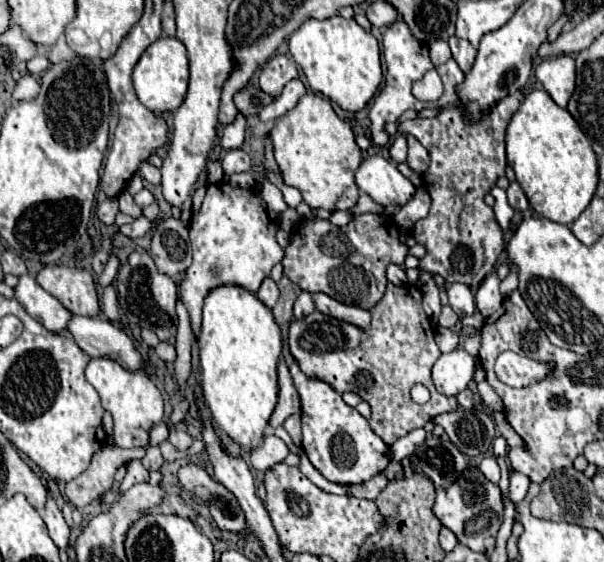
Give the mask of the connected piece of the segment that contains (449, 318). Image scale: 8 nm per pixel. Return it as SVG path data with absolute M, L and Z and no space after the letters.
M449 305L443 307L441 317L439 317L439 325L441 325L441 327L455 327L457 321L459 321L459 315L457 315Z

